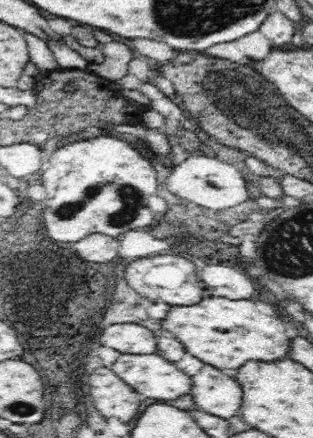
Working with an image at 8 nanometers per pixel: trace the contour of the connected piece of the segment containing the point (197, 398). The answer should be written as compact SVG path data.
M206 364L192 376L192 382L190 396L198 410L220 418L232 418L238 412L242 404L242 388L234 378Z

